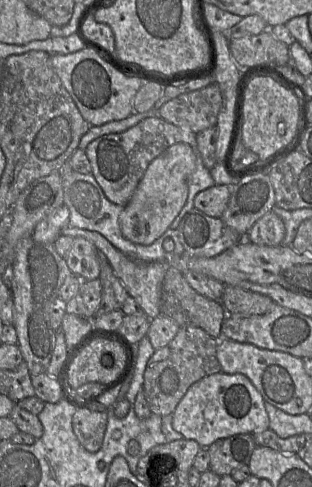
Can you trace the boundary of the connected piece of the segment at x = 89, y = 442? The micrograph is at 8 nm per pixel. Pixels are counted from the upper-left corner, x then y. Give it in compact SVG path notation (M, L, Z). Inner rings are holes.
M87 408L76 409L72 417L72 428L79 443L89 452L97 452L104 439L108 414Z

